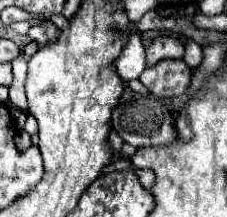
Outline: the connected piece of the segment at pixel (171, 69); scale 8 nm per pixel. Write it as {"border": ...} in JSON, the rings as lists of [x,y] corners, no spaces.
{"border":[[[161,60],[153,68],[143,70],[139,80],[157,98],[175,98],[187,92],[193,72],[183,60]]]}

